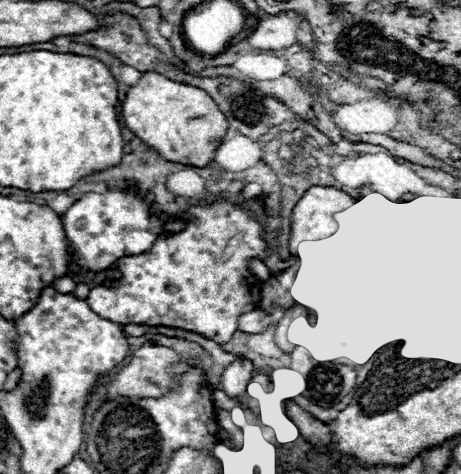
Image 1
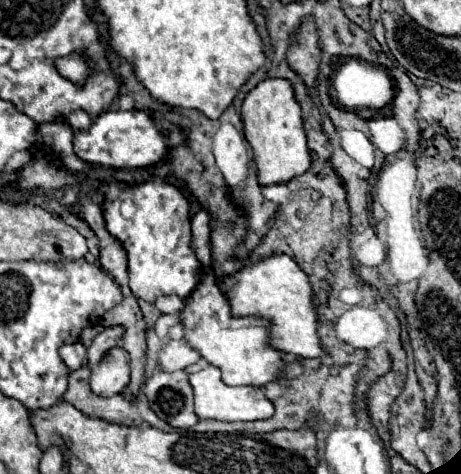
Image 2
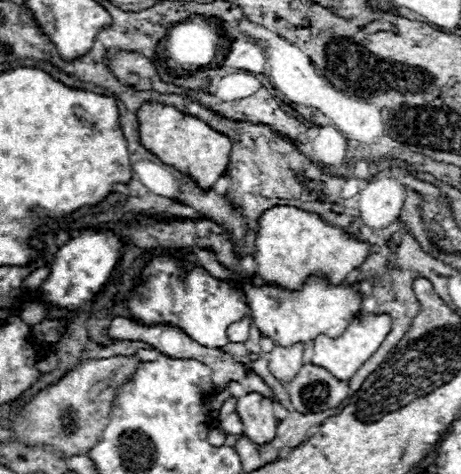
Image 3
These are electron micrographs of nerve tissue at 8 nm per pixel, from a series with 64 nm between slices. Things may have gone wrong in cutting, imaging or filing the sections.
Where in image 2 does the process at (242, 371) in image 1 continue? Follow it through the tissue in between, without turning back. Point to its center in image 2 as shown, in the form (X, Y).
(105, 342)

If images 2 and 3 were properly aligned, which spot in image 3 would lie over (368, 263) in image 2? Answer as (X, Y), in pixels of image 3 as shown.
(339, 148)

